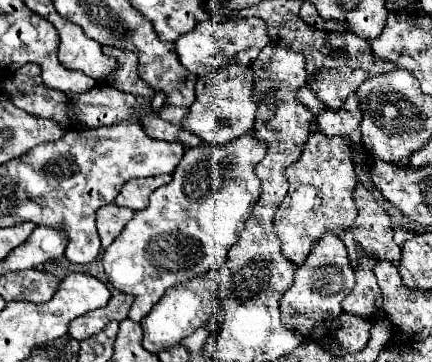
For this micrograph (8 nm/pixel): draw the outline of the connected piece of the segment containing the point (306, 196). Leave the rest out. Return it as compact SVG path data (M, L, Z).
M314 120L310 130L312 132L300 158L284 172L290 184L290 192L282 200L274 218L274 232L282 242L282 256L296 268L304 264L306 256L324 234L330 232L336 236L344 236L348 230L352 230L352 224L358 216L358 208L354 204L358 180L352 166L350 146L340 138L324 136Z

